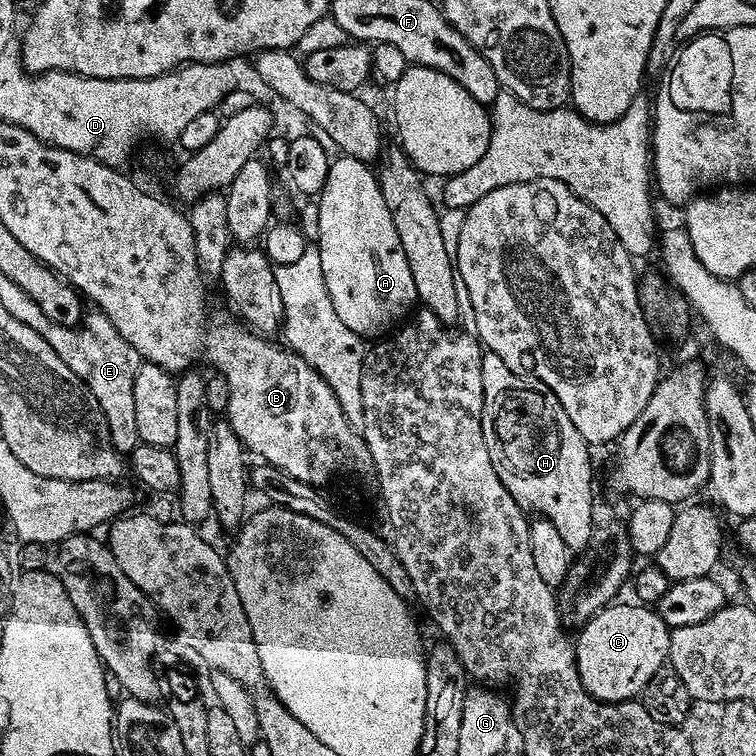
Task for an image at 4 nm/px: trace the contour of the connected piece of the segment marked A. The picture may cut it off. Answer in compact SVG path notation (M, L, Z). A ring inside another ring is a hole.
M343 154L329 163L324 189L318 194L318 251L322 258L322 278L338 318L361 338L380 338L391 333L413 311L412 304L417 303L417 298L410 265L406 263L406 254L402 254L398 230L394 230L394 218L386 206L386 198L382 198L377 173L368 168L371 167L365 161Z

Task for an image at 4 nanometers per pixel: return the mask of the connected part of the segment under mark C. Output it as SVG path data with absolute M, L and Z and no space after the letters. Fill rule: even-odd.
M614 602L581 627L579 638L576 638L576 667L579 670L580 681L584 688L604 703L620 703L626 700L637 699L646 685L663 669L662 664L667 663L671 629L662 622L655 609L638 602L620 604Z

